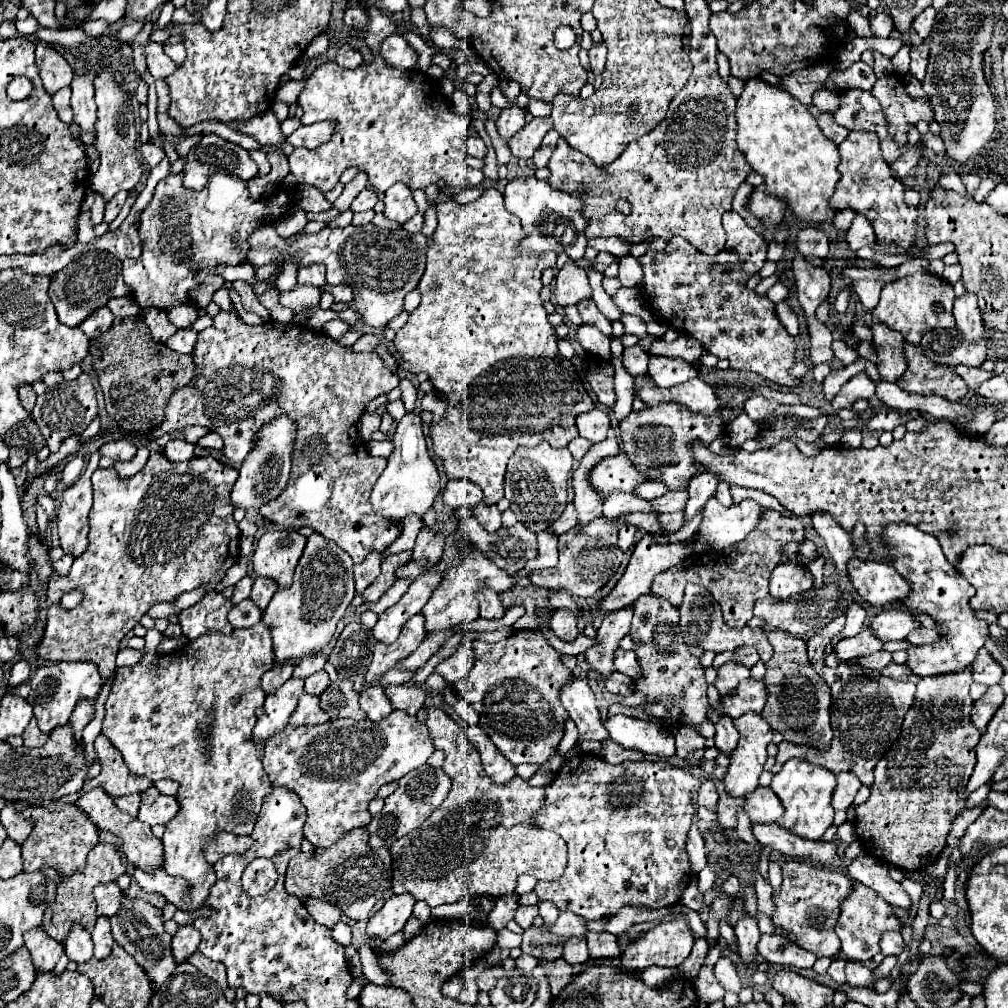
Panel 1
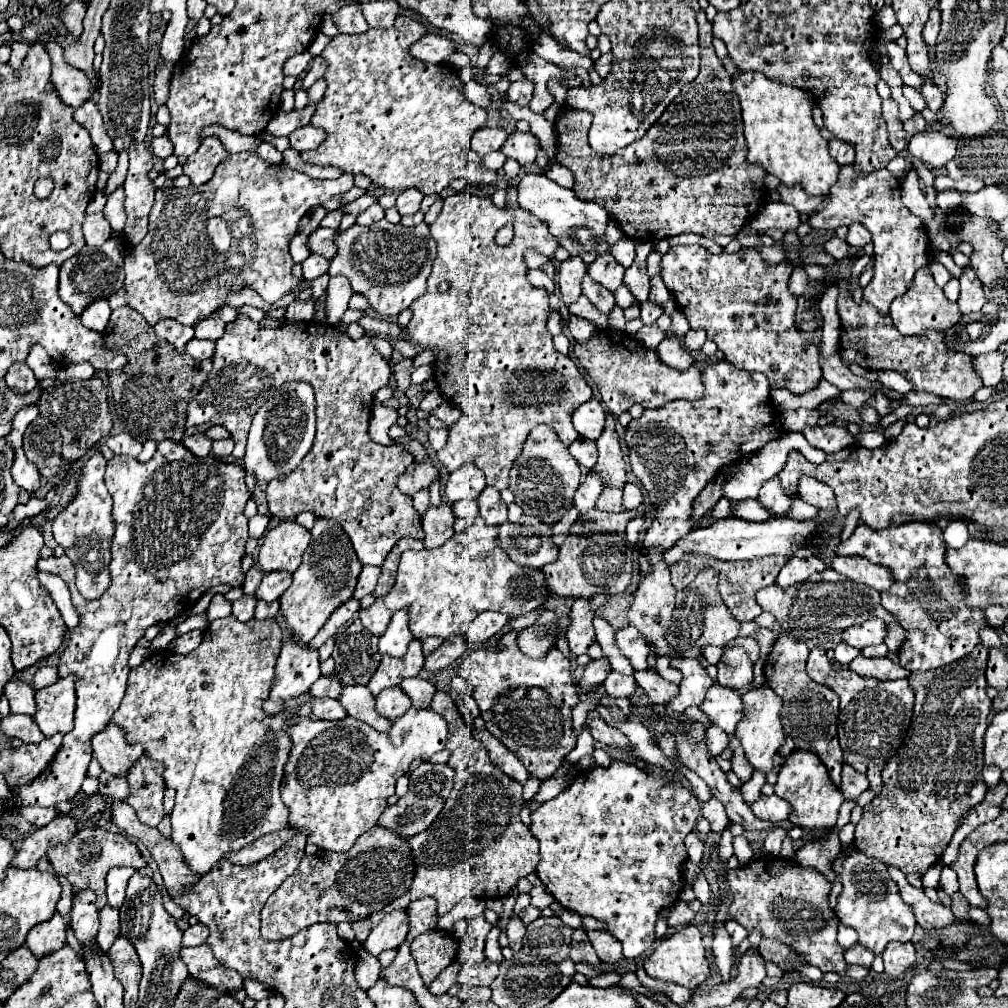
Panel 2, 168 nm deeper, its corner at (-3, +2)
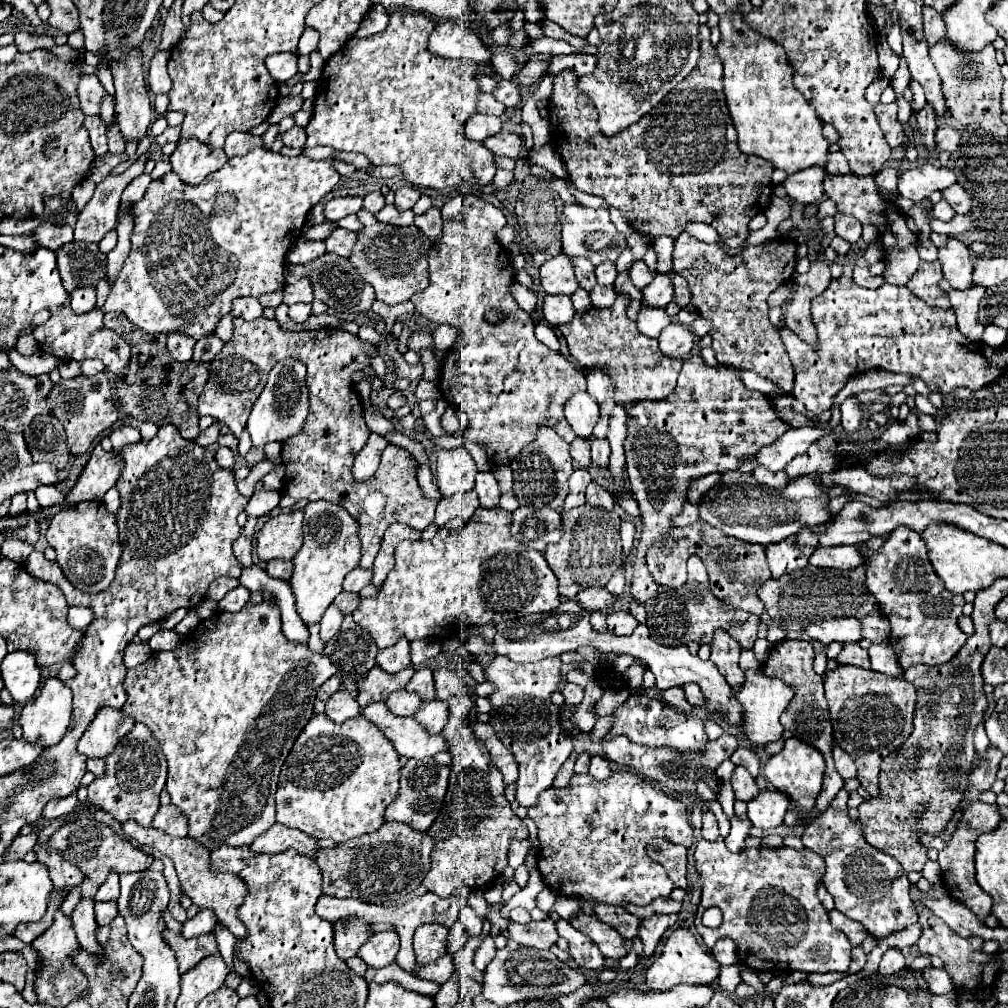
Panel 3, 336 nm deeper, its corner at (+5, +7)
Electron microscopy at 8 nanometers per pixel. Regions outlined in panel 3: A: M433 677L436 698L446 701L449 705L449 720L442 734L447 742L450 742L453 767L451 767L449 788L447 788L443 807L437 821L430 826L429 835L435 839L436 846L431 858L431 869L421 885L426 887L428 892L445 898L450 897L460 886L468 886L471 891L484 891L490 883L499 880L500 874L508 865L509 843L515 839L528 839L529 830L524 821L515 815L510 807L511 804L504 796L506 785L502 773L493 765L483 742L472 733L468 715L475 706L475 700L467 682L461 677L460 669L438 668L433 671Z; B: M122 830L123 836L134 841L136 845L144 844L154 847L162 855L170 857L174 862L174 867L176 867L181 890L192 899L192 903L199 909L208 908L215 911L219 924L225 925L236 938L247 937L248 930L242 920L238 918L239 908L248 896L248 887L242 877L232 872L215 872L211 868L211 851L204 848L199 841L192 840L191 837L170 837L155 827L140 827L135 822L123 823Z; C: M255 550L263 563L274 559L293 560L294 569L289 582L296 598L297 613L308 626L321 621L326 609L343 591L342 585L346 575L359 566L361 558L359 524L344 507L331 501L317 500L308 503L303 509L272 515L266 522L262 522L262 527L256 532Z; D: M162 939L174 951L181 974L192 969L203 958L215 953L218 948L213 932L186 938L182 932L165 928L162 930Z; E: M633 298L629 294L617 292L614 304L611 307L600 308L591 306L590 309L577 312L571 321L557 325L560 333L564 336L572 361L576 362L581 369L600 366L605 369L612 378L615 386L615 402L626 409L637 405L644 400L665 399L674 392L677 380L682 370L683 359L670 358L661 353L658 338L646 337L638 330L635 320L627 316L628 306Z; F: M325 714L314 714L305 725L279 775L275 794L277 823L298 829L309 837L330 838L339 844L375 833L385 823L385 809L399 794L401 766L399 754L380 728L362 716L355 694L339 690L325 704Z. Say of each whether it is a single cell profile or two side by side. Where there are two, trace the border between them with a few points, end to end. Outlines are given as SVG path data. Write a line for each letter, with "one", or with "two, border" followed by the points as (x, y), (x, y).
A: one
B: one
C: two, border (303, 509), (301, 542), (293, 559)
D: one
E: one
F: two, border (324, 714), (339, 723), (360, 714)

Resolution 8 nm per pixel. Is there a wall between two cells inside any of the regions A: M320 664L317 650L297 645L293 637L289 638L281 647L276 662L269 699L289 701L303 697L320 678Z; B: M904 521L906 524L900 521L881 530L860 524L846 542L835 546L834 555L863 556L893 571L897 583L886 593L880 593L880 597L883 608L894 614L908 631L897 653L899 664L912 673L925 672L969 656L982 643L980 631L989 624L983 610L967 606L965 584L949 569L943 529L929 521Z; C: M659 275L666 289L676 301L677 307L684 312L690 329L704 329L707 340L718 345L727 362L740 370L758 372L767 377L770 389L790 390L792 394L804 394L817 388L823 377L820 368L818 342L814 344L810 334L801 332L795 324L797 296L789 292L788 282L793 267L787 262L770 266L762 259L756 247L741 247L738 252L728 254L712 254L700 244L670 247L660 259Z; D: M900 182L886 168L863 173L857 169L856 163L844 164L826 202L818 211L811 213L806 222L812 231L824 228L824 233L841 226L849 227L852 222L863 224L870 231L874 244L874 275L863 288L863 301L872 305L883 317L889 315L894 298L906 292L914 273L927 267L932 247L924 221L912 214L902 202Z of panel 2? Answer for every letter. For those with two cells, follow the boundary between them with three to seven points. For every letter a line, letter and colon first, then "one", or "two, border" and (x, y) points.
A: one
B: one
C: one
D: one

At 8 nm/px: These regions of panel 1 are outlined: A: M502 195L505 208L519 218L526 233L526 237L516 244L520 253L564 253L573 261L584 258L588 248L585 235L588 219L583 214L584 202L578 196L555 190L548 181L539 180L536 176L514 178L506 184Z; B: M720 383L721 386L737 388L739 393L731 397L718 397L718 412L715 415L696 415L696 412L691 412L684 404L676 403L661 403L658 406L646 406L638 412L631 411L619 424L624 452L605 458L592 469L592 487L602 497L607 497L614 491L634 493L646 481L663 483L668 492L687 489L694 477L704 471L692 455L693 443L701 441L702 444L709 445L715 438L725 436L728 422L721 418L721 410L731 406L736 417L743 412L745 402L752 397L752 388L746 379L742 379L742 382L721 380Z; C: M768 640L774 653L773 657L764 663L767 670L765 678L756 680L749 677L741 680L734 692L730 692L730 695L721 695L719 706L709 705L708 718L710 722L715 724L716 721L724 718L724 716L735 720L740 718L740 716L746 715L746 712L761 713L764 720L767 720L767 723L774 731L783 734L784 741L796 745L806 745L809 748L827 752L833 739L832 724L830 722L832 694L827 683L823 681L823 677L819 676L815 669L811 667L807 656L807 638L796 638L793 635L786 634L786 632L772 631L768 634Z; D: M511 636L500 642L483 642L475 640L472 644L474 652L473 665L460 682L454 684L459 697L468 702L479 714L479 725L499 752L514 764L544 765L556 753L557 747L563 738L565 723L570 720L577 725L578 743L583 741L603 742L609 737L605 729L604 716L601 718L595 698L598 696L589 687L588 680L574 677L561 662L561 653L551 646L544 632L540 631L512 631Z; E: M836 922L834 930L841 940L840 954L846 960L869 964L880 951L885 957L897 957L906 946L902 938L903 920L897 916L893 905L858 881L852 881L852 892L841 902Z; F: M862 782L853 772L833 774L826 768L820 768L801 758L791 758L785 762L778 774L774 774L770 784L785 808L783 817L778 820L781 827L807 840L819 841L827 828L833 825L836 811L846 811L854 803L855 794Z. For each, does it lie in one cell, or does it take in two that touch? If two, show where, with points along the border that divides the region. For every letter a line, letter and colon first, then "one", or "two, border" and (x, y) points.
A: one
B: two, border (623, 453), (634, 467), (646, 480)
C: two, border (762, 679), (766, 688), (766, 697), (761, 712)
D: two, border (574, 677), (559, 693), (560, 702), (569, 719)
E: two, border (901, 933), (892, 930), (886, 931), (879, 941), (880, 950)
F: two, border (836, 775), (831, 797), (831, 804), (836, 810)

